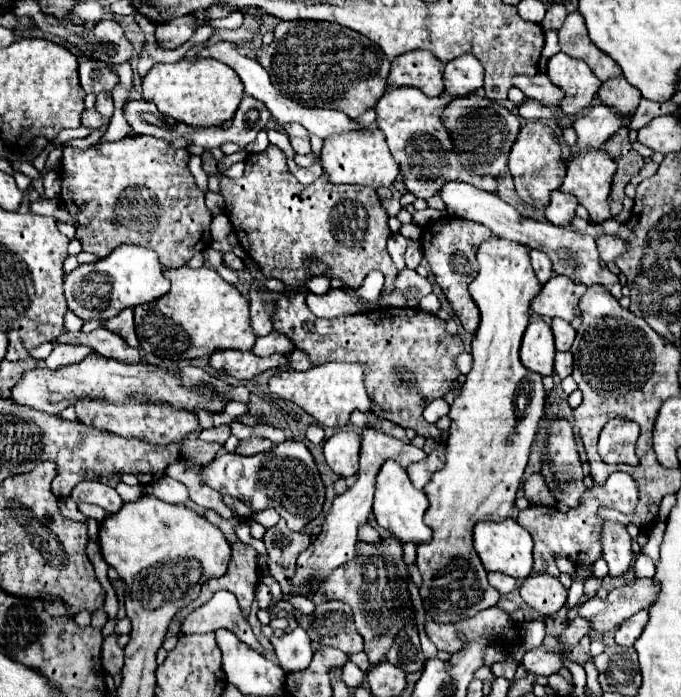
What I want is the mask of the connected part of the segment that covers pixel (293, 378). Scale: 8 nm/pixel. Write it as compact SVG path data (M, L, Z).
M326 362L322 366L314 366L306 372L284 370L270 378L268 388L272 394L294 402L306 414L314 416L322 426L346 426L348 418L354 410L368 412L370 398L364 388L364 364L338 364Z

